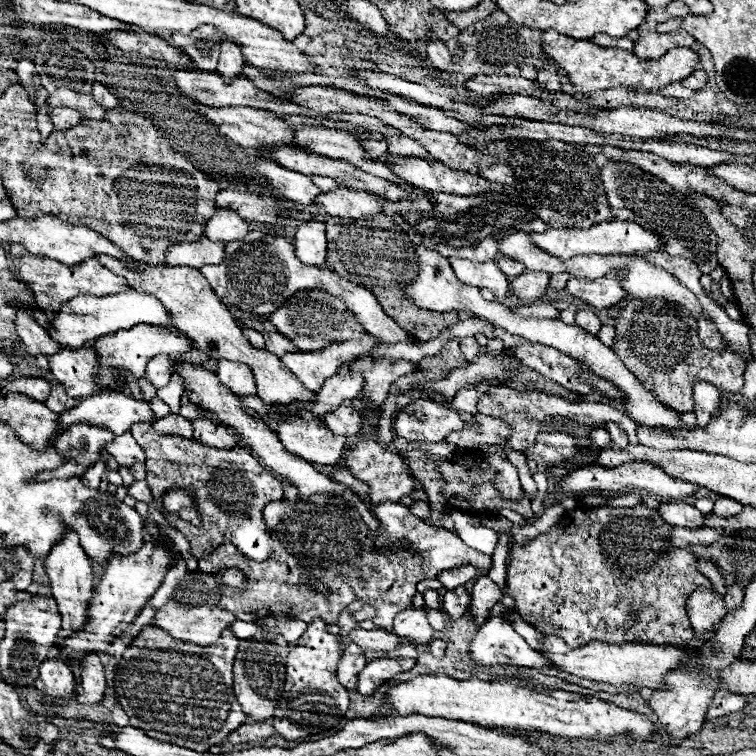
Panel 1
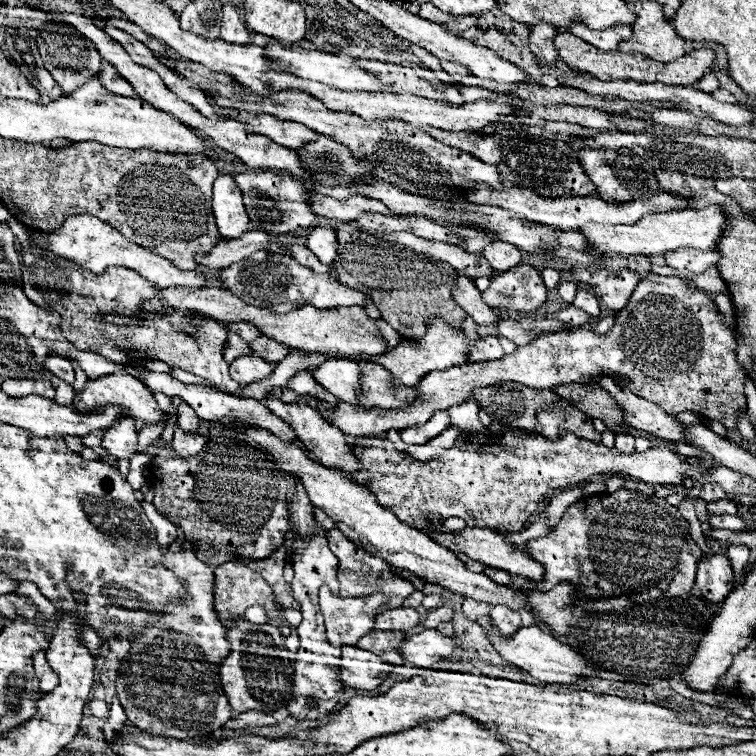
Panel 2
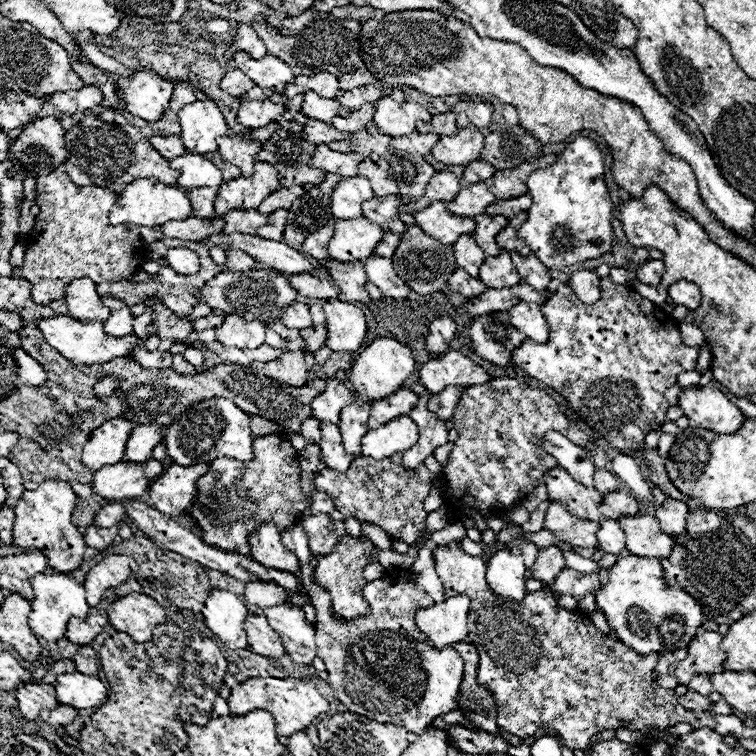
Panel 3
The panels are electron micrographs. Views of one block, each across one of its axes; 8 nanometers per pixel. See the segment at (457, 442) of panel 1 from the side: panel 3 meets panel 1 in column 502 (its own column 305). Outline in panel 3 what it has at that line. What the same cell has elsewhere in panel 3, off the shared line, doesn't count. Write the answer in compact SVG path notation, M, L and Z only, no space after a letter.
M308 418L308 422L304 422L304 426L302 426L302 436L306 438L308 444L318 444L322 440L320 420L318 418Z

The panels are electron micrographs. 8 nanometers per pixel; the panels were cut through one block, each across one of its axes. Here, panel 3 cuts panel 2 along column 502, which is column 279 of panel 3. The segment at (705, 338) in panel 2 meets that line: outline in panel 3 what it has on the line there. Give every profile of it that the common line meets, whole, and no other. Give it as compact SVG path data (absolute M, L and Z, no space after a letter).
M284 352L280 358L264 364L264 374L276 382L282 382L286 386L304 386L306 384L306 362L304 352Z

